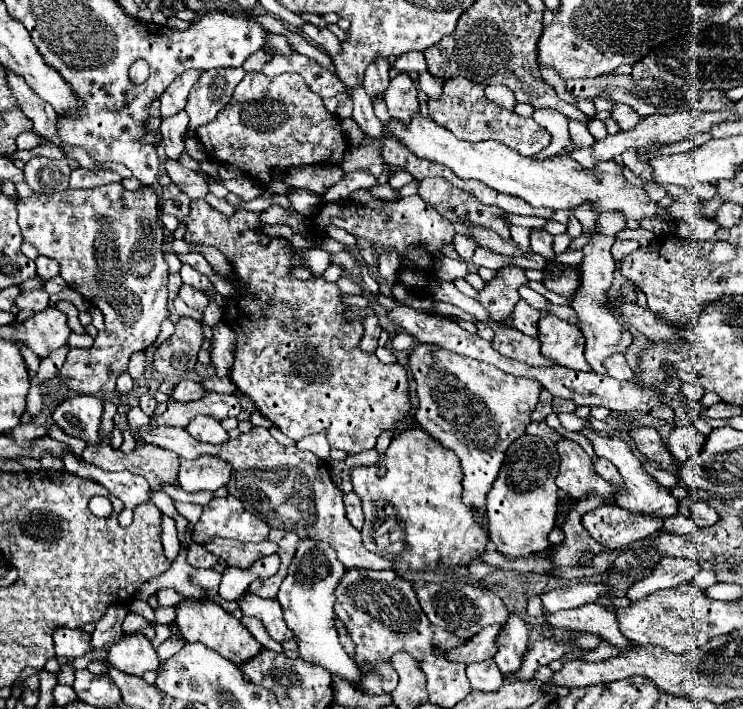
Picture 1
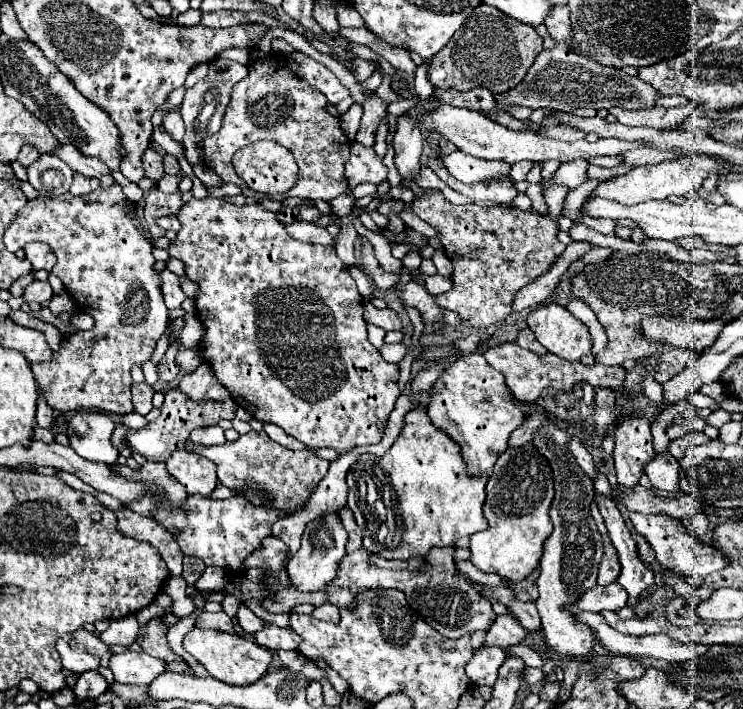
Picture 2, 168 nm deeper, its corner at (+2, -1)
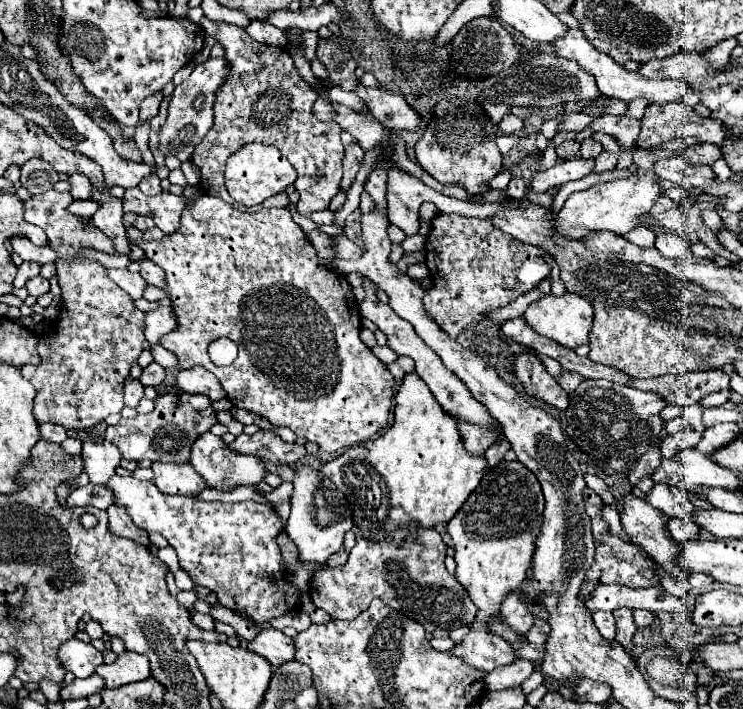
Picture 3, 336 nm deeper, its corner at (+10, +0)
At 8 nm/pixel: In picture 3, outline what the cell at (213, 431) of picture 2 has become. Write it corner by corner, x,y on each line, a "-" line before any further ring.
212,432
202,434
202,438
198,438
198,442
194,442
190,464
206,480
208,488
214,488
220,492
232,492
234,488
240,488
240,486
258,486
268,474
268,470
260,458
248,456
248,454
238,454
238,452
230,450
224,444
224,440
214,436

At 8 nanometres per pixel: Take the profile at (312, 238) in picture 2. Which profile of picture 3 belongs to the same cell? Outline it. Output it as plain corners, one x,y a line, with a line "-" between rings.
344,234
342,236
334,236
334,242
336,242
336,248
334,248
334,256
336,258
342,258
342,260
358,260
364,254
362,248
358,248

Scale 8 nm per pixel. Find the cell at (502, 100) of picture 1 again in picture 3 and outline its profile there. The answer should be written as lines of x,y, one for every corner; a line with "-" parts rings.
506,114
506,116
500,120
498,128
500,128
502,134
516,134
516,132
520,132
520,130
524,128
524,120
518,118
518,116

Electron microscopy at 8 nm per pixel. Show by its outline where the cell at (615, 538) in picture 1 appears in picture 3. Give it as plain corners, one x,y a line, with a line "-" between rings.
586,488
582,490
582,500
584,500
584,506
586,513
592,520
592,534
594,534
594,544
596,544
596,562
590,566
590,570
586,572
586,578
582,582
582,590
578,592
578,598
584,602
598,584
622,584
622,586
628,586
628,588
658,588
660,586
660,578
658,578
658,564
653,562
650,557
646,555
646,552
642,552
642,548
634,546
632,542
626,542
618,536
614,536
610,532
610,526
604,522
602,518
602,508
604,508
604,502
602,498

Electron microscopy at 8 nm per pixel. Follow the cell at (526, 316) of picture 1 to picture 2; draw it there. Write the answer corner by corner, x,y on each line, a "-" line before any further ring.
524,327
524,329
520,329
518,331
518,337
516,337
516,343
518,345
522,345
522,347
526,347
526,349
532,349
532,351
536,351
538,355
546,355
548,351
536,341
536,337
534,337
534,331
530,329
530,327

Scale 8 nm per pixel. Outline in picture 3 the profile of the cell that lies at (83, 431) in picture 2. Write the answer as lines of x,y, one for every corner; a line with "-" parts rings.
86,440
82,448
84,472
88,474
90,484
106,484
120,466
122,454
108,440

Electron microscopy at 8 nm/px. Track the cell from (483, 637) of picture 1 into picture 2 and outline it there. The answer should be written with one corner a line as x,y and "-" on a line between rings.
508,613
508,615
500,615
496,619
496,623
488,629
486,633
486,639
484,639
484,645
490,647
490,645
496,645
496,647
502,647
502,649
508,649
512,645
518,645
522,643
526,637
526,629
518,625
518,621

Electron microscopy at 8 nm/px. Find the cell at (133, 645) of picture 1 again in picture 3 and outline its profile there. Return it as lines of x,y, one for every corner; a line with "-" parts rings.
126,650
118,656
116,662
100,664
96,674
100,674
104,678
106,688
118,688
124,684
132,684
132,682
150,678
150,662
148,662
148,658

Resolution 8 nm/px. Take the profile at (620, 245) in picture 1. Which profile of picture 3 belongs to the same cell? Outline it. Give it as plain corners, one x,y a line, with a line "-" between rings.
640,225
623,237
641,248
652,248
654,247
656,235
651,230

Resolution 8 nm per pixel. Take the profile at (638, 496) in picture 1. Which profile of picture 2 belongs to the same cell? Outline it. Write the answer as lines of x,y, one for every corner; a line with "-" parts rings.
630,511
628,517
630,517
634,529
652,545
658,563
662,567
666,567
666,569
672,569
674,573
706,577
706,575
718,571
718,569
722,569
726,565
724,555
720,551
716,551
712,545
704,545
698,537
690,535
686,531
686,527
682,527
682,521
678,521
678,519
670,517
670,515
664,515
664,513
642,515
642,513

